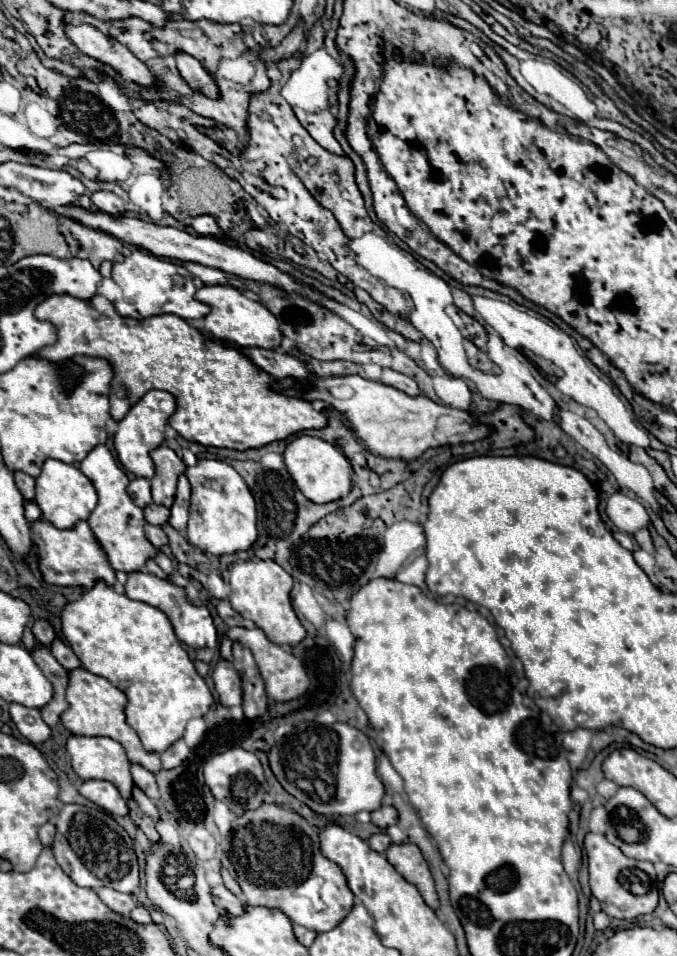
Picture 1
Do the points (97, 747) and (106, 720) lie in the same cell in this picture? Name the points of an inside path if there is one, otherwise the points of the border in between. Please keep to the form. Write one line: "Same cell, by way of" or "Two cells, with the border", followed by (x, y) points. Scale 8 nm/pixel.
Two cells, with the border (71, 735), (112, 738), (112, 740), (116, 740), (116, 742), (119, 742), (124, 747), (126, 756), (128, 756), (128, 760), (131, 763)

